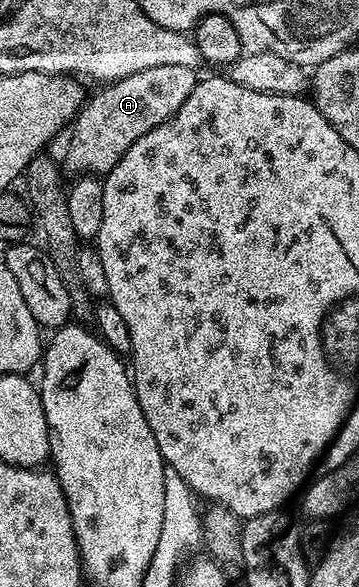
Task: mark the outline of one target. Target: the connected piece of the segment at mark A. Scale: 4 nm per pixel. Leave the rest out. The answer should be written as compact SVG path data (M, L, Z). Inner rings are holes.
M148 67L144 71L136 71L132 75L128 75L119 81L111 81L102 89L98 94L91 96L89 100L83 104L82 108L78 111L78 116L72 122L72 128L69 130L70 142L66 145L66 165L64 161L64 169L67 174L74 173L73 175L105 175L112 171L112 167L116 167L116 163L120 163L120 159L124 155L124 151L128 151L128 147L132 147L132 143L136 143L136 139L140 139L140 135L148 135L148 131L152 131L152 127L160 127L160 123L164 123L176 111L180 109L184 103L184 99L188 99L188 95L192 95L192 91L198 85L200 80L199 74L195 70L188 67Z

